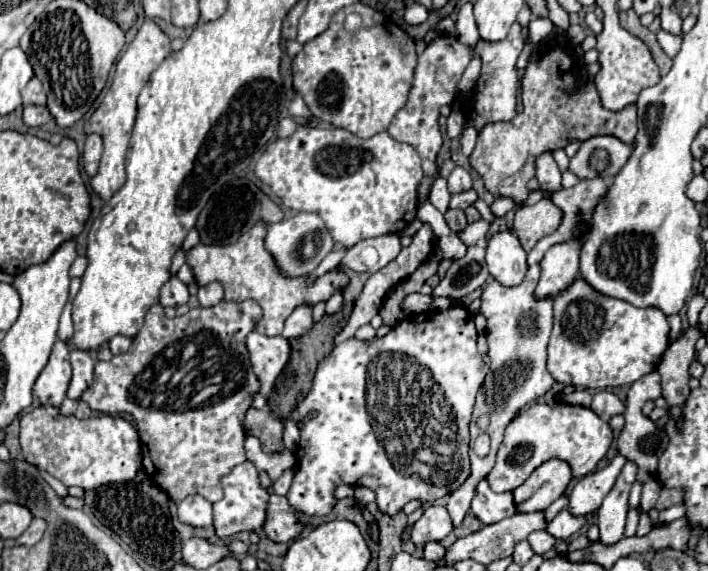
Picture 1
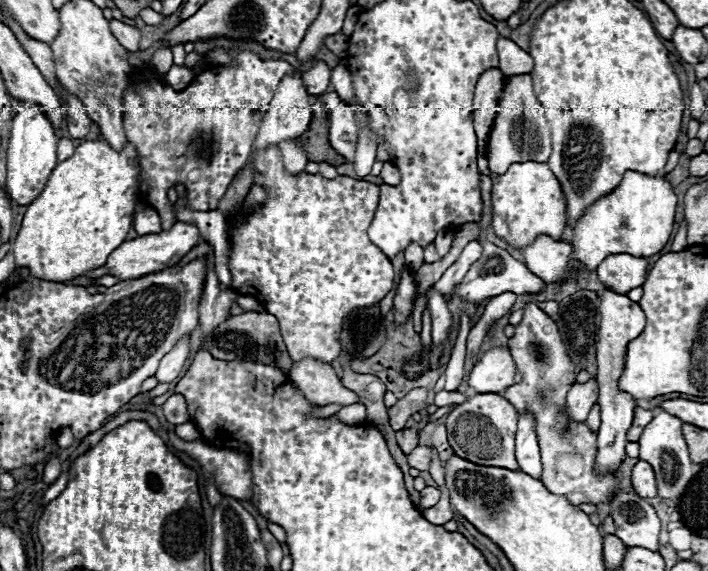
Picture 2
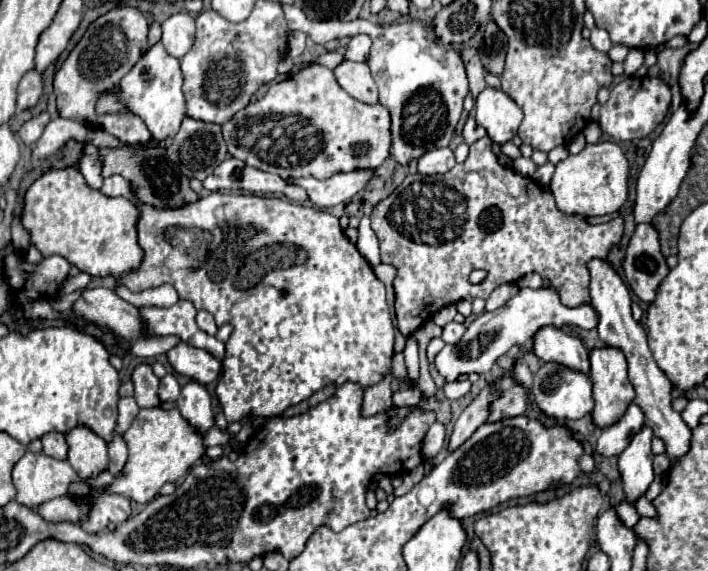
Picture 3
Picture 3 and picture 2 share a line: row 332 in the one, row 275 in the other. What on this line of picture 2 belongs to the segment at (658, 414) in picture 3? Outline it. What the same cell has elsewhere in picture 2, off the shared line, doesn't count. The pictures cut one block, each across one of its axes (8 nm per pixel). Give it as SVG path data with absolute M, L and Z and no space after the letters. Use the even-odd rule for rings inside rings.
M614 254L608 256L598 266L598 278L606 288L612 288L614 292L628 294L632 288L638 288L646 280L646 258L630 256L630 254Z

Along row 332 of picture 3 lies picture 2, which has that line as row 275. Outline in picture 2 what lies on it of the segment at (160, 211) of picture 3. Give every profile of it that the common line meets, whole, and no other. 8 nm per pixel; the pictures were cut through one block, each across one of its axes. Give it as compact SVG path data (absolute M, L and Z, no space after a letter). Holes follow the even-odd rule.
M266 148L254 162L258 172L256 184L268 188L266 202L252 210L252 214L244 214L242 210L236 216L230 216L230 274L232 274L232 288L238 294L254 296L266 308L266 312L274 314L280 322L282 338L288 346L288 352L294 362L304 358L314 358L320 362L334 362L340 354L338 334L344 322L344 316L352 308L362 308L364 304L378 304L390 290L394 282L394 270L370 240L368 240L368 226L374 218L378 206L380 188L372 182L338 176L336 180L326 180L320 174L296 174L290 176L282 168L282 154L278 148Z

